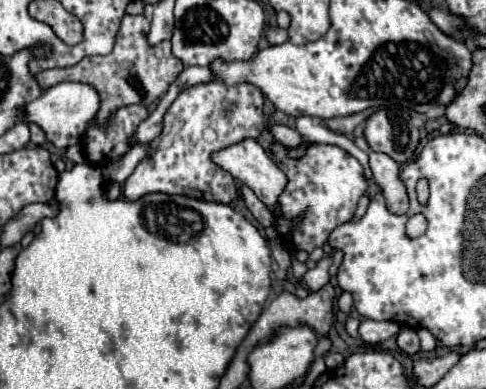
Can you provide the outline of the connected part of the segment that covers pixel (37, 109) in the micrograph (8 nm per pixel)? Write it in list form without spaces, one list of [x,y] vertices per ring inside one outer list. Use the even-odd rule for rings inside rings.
[[[61,82],[49,90],[43,92],[43,96],[39,96],[37,100],[29,102],[25,106],[25,120],[27,122],[35,122],[37,126],[41,126],[49,138],[49,142],[63,150],[69,146],[75,146],[83,140],[83,134],[89,126],[89,122],[97,116],[101,106],[101,98],[99,92],[91,86],[91,84],[83,84],[83,82]]]

